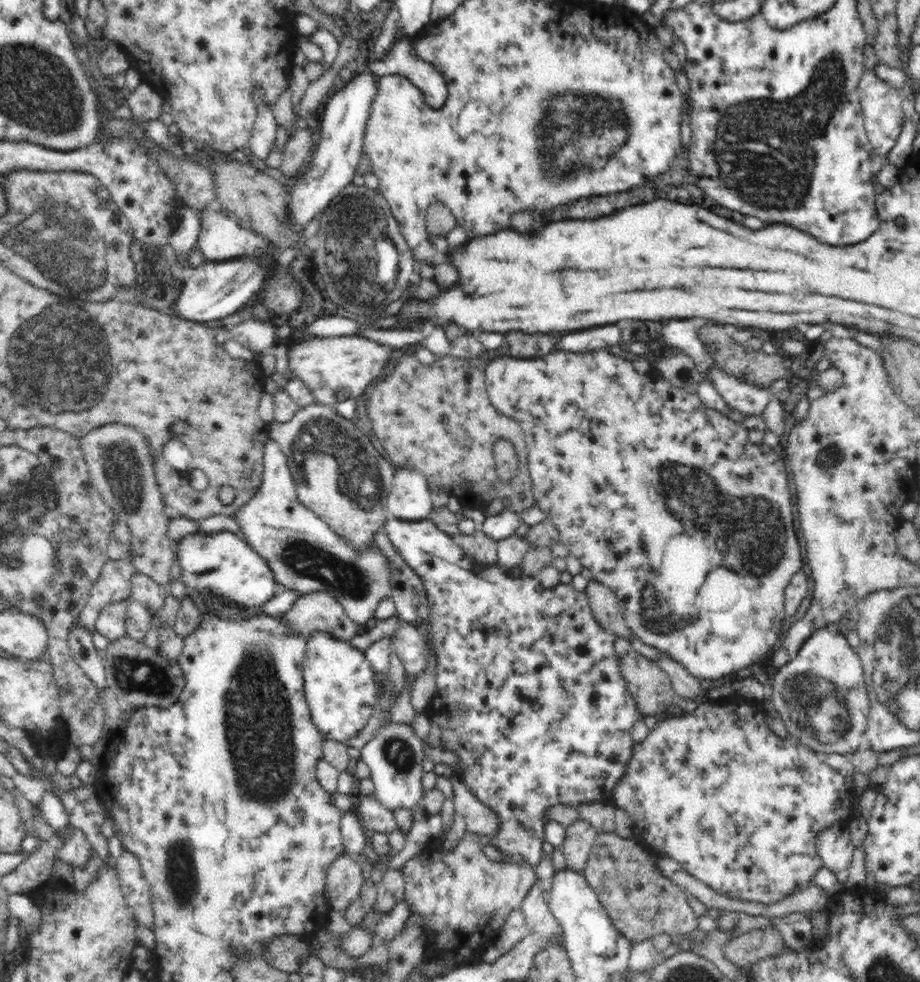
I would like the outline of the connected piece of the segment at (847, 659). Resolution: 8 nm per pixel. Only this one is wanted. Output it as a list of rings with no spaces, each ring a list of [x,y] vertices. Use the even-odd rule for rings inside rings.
[[[826,627],[817,630],[815,633],[812,633],[804,641],[804,644],[802,644],[800,650],[798,651],[798,654],[795,655],[793,659],[790,659],[790,662],[783,664],[776,672],[774,672],[774,675],[772,675],[771,680],[768,682],[768,684],[772,689],[770,699],[773,702],[774,707],[776,707],[780,718],[785,722],[786,735],[797,738],[800,743],[804,744],[806,747],[809,747],[816,754],[838,753],[850,756],[850,754],[857,752],[859,749],[865,747],[867,743],[867,737],[864,735],[864,732],[867,727],[869,701],[868,692],[866,691],[866,685],[864,684],[864,669],[862,668],[862,662],[860,661],[855,648],[850,645],[848,639],[844,635],[842,635],[842,633],[836,631],[833,627]]]

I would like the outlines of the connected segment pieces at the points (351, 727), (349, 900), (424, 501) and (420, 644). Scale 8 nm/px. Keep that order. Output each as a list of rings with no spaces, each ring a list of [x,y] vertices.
[[[312,633],[307,640],[302,672],[312,722],[325,739],[348,743],[378,709],[378,686],[364,651],[330,633]]]
[[[346,852],[338,855],[326,873],[326,894],[331,908],[344,911],[354,903],[364,881],[358,861],[352,860]]]
[[[400,468],[394,474],[392,490],[387,497],[388,515],[407,522],[426,520],[433,509],[431,490],[418,470]]]
[[[405,623],[391,638],[392,649],[400,657],[408,676],[420,676],[427,667],[427,648],[424,637],[410,623]]]

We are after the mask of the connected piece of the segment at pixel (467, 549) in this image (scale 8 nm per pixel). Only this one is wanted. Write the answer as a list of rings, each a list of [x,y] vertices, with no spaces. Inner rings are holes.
[[[479,527],[470,536],[460,533],[452,535],[451,538],[460,549],[472,557],[475,564],[492,566],[497,562],[498,542],[486,537]]]

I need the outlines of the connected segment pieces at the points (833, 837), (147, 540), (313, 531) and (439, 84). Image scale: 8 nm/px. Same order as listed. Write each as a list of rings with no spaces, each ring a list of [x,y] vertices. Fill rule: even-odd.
[[[836,823],[834,826],[822,830],[818,834],[816,846],[818,854],[822,859],[823,866],[830,869],[834,874],[843,876],[852,862],[854,843],[850,840],[850,834],[842,834],[843,823]]]
[[[121,422],[106,424],[79,437],[80,450],[91,469],[94,491],[114,511],[115,521],[126,523],[131,529],[129,554],[134,568],[160,585],[169,587],[171,566],[177,560],[175,543],[167,536],[170,522],[156,483],[154,460],[149,455],[147,438],[135,428]]]
[[[268,437],[267,441],[263,447],[263,476],[261,486],[259,490],[255,492],[254,498],[250,500],[247,504],[244,504],[238,512],[233,516],[234,521],[238,523],[240,531],[242,532],[242,537],[245,542],[252,547],[262,558],[266,559],[268,566],[272,569],[274,573],[274,578],[276,582],[285,586],[286,589],[296,590],[299,594],[306,593],[316,593],[316,592],[326,592],[333,596],[333,598],[345,609],[350,619],[354,623],[358,623],[361,627],[364,623],[374,617],[376,608],[378,604],[384,599],[391,597],[392,595],[392,585],[390,585],[390,559],[380,551],[380,549],[369,546],[363,551],[358,551],[354,548],[353,544],[349,542],[346,538],[339,536],[322,518],[312,510],[309,510],[304,504],[301,504],[299,497],[297,496],[297,487],[294,480],[294,474],[290,472],[289,469],[289,455],[282,452],[282,447],[278,442],[276,442],[272,437]]]
[[[408,37],[400,39],[403,40],[391,46],[384,60],[371,60],[367,70],[378,79],[390,74],[400,74],[409,78],[410,82],[422,91],[426,104],[439,108],[446,102],[448,94],[446,81],[439,70],[416,55],[414,39]]]

